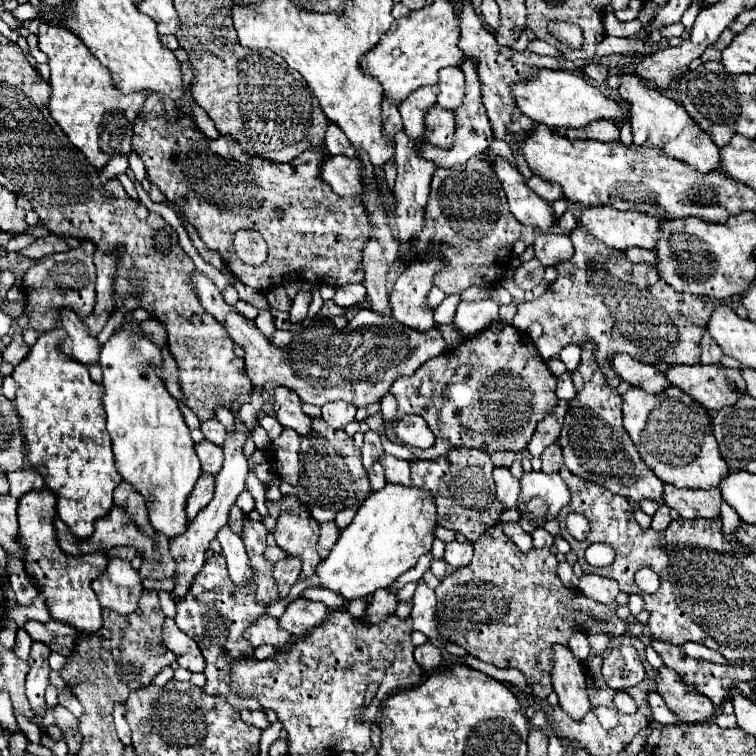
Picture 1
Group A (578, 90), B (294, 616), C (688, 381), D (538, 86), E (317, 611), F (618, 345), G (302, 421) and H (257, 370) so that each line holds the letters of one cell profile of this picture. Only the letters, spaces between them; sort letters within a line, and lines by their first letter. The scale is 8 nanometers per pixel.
A D
B E
C
F
G
H

